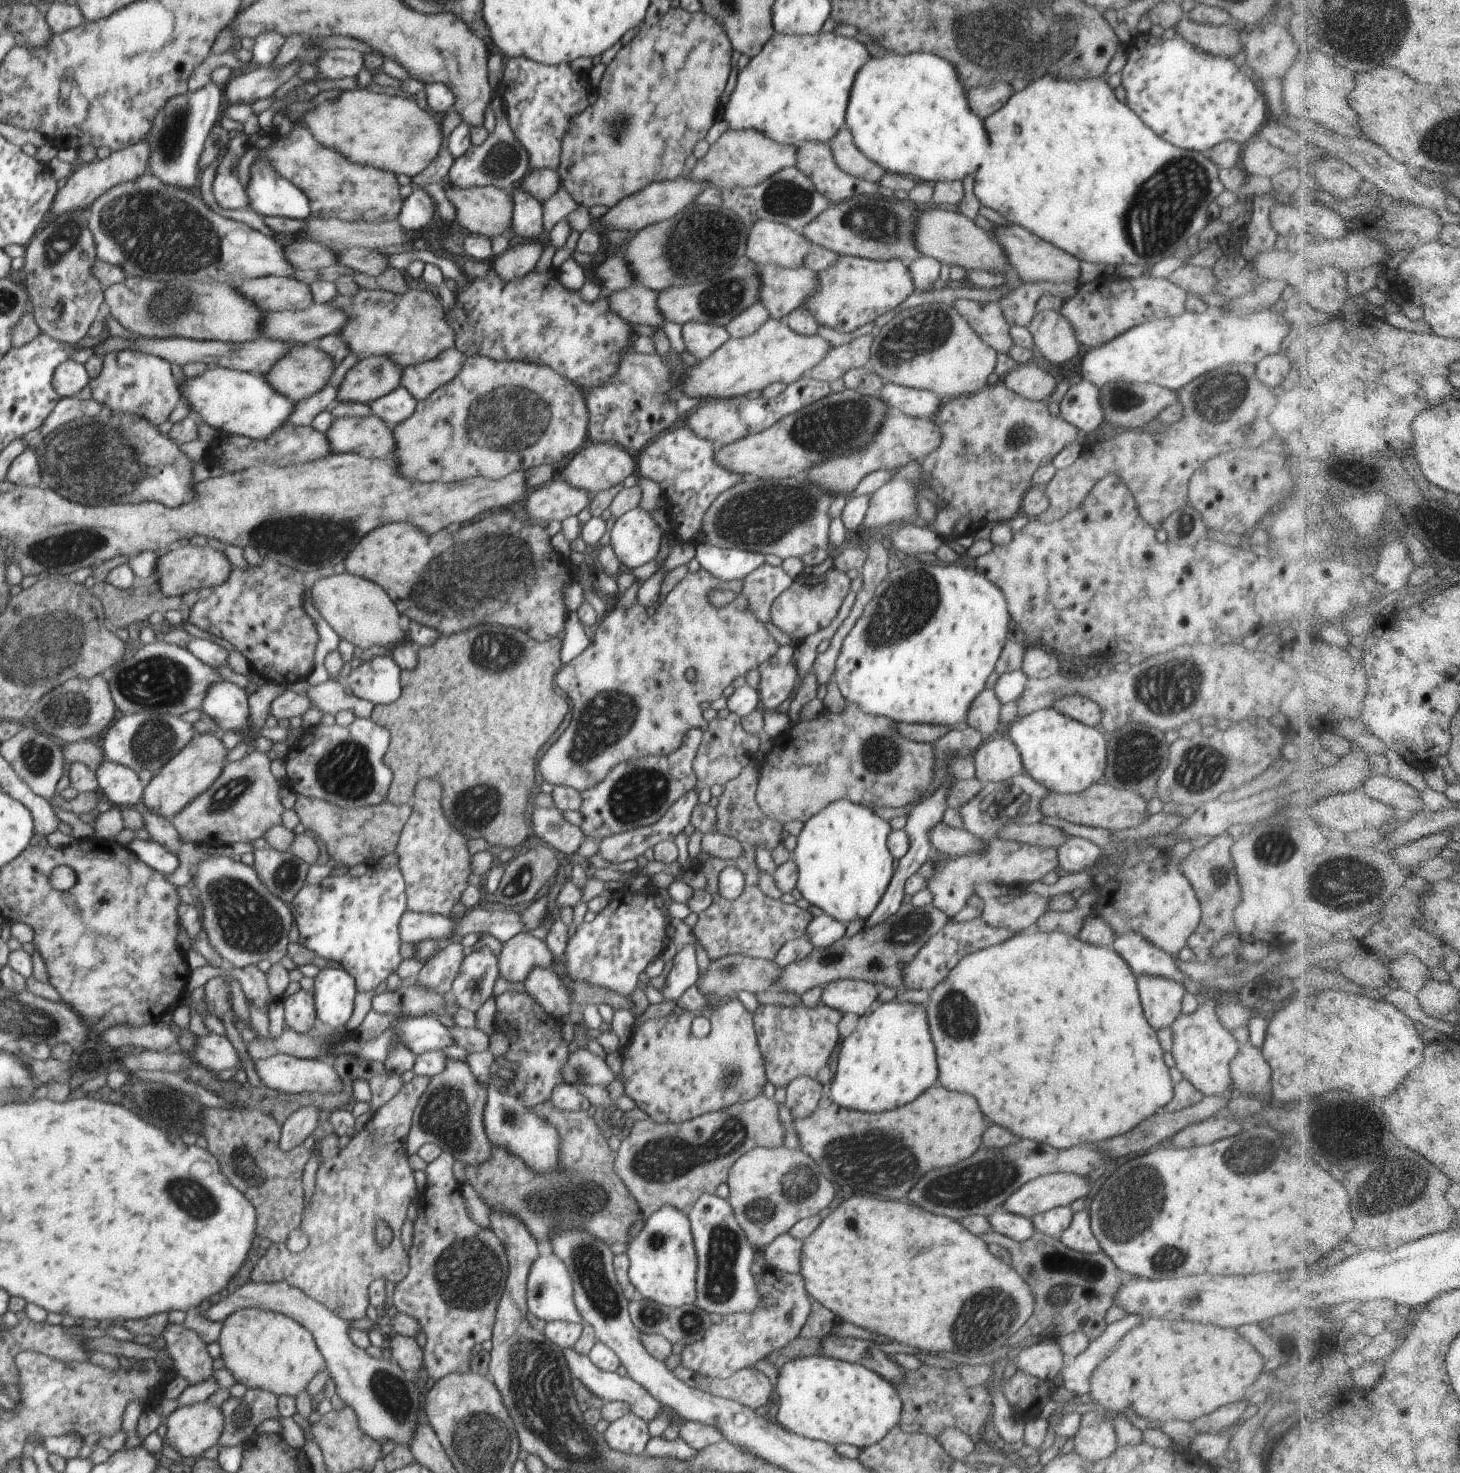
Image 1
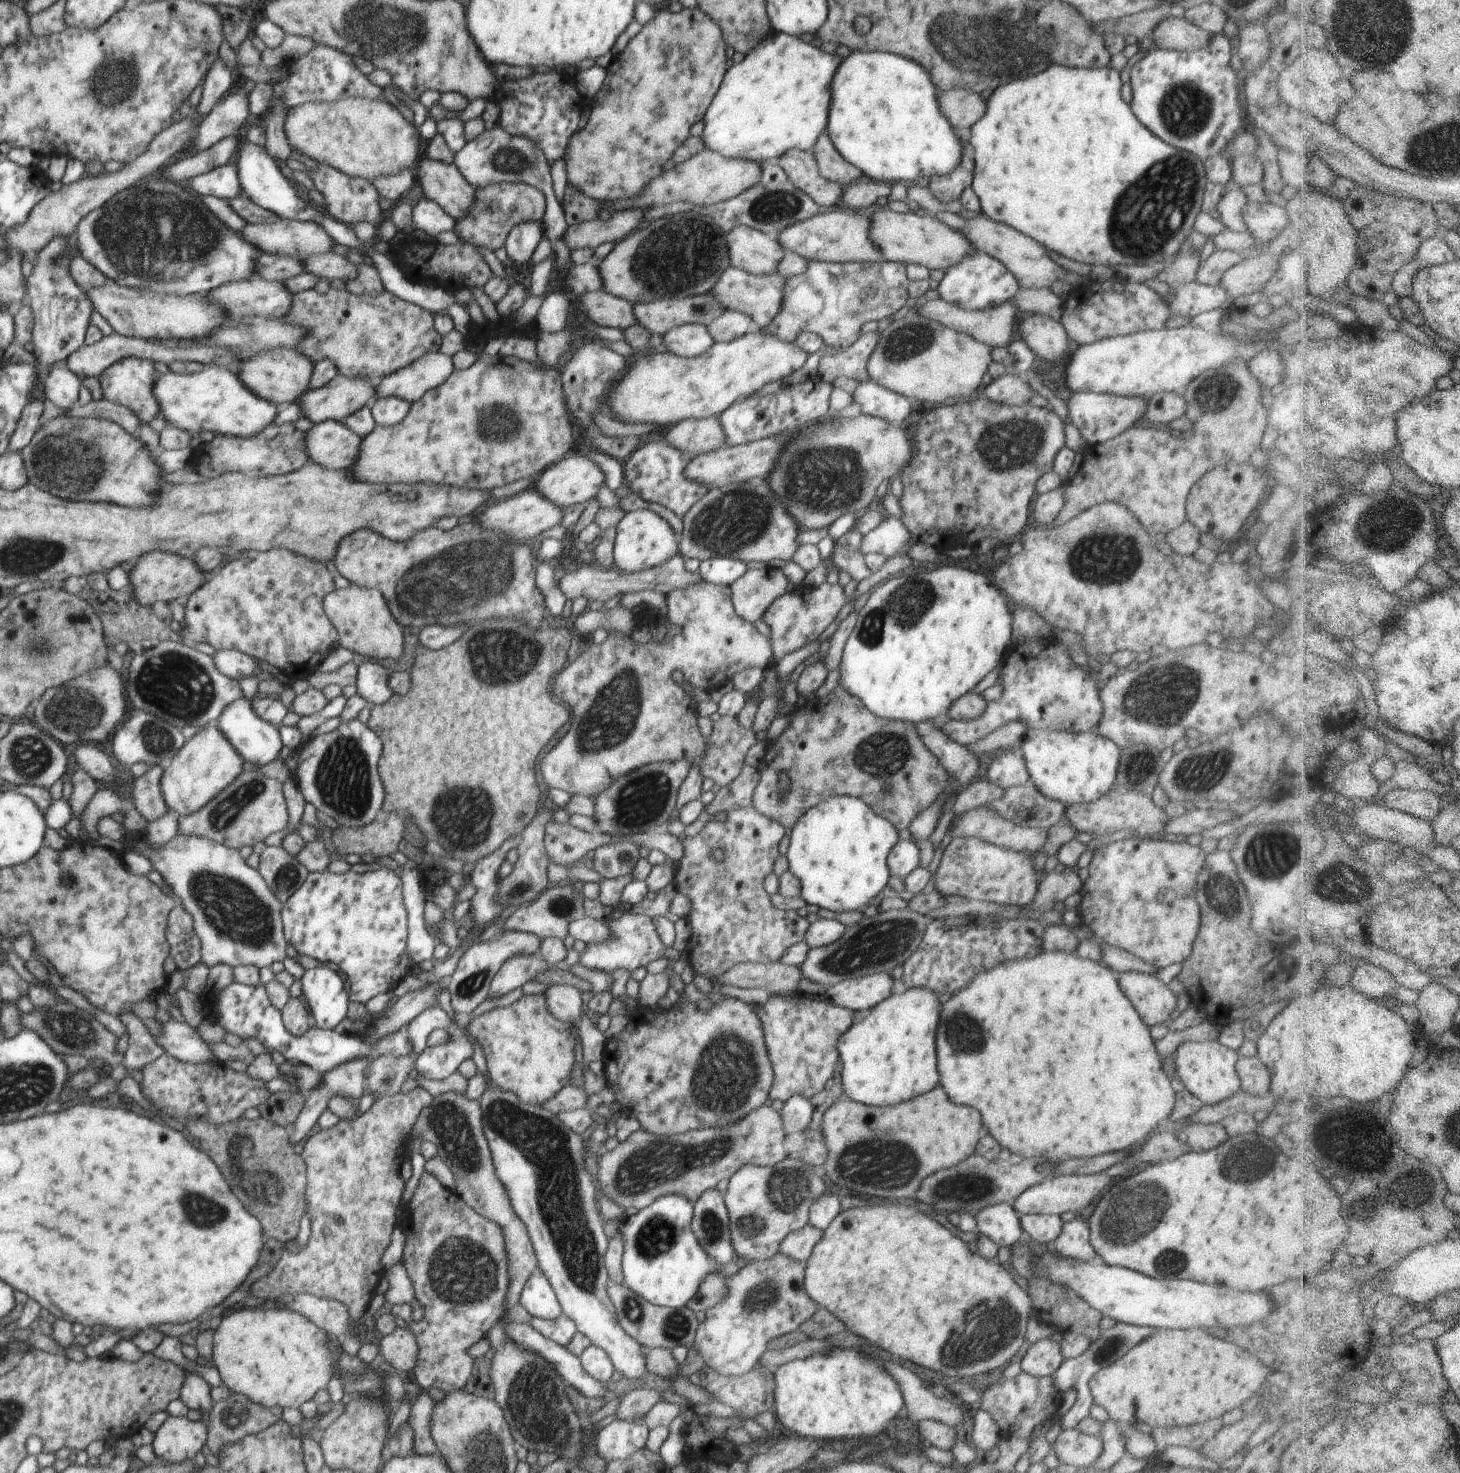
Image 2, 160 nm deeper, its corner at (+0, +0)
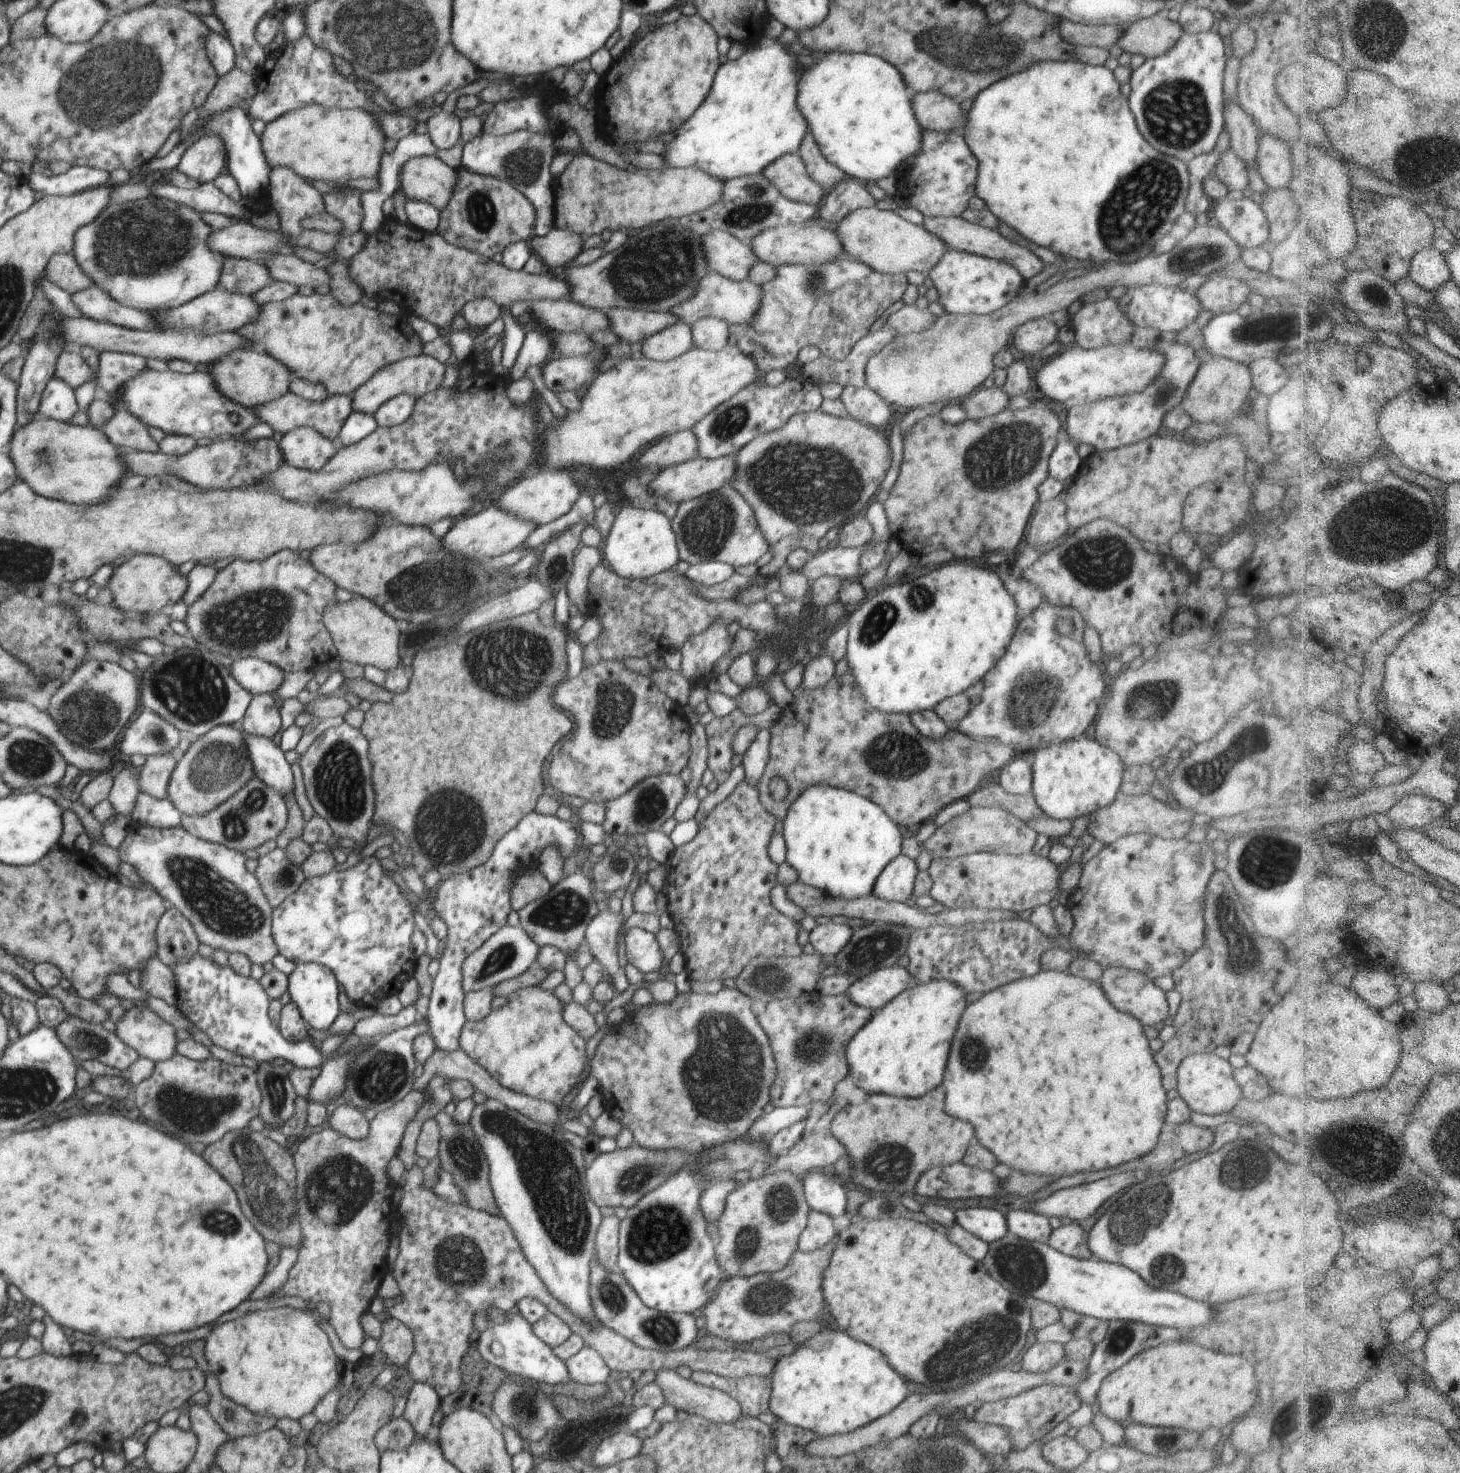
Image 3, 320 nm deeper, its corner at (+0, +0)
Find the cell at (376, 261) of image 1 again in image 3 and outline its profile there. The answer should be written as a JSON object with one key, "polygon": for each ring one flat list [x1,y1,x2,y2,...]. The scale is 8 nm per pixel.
{"polygon":[[280,252,262,261,274,281,315,288,329,284,330,275,326,269,317,268,312,263,298,259,292,252]]}

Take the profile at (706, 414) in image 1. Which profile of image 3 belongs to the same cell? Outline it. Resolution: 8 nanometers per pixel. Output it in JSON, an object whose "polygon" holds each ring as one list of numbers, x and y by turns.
{"polygon":[[680,431,665,437,644,452,638,462,644,469,663,469,694,459,697,440,690,431]]}

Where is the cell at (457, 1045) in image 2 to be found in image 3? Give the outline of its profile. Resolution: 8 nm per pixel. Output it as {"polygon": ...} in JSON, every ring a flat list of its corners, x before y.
{"polygon":[[534,810,496,843,484,864,463,873,452,873,433,890,432,915,437,915,446,923,447,936,440,948,439,971,433,978,426,1019,429,1022,429,1033,440,1051,455,1051,459,1048,459,1036,467,1021,463,1011,464,959,508,924,513,885,516,886,523,870,538,866,539,856,547,846,555,846,563,859,573,855,578,844,576,823,576,820,565,821,555,815,541,815]]}

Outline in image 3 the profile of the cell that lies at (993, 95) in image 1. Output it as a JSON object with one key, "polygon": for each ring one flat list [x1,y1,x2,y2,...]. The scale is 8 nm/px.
{"polygon":[[940,91,916,93,911,107,918,124,927,131,964,132,967,113,960,110,959,103]]}

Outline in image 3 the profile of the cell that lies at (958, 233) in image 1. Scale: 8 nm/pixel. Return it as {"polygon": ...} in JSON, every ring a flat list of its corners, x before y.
{"polygon":[[877,207,859,208,849,212,835,226,843,246,842,256,865,264,882,275,906,275,918,271,927,275,944,256,947,246,922,225,915,225,898,215,897,211]]}

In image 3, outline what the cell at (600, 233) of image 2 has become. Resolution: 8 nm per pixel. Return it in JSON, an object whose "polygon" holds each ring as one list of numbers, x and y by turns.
{"polygon":[[550,229,548,234,533,236,528,244,532,255,536,255,550,271,558,271,580,254,581,243,586,238,564,229]]}

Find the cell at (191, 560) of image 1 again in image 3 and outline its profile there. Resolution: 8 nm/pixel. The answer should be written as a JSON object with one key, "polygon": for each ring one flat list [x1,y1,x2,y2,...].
{"polygon":[[136,555,114,569,107,586,112,592,112,605,123,612,137,612,145,615,160,613,166,604,176,604,187,589,187,578,181,576,167,560,159,556]]}

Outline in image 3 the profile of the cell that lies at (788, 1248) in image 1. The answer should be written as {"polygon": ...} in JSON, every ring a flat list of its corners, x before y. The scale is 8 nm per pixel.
{"polygon":[[810,1209,806,1228,798,1241,798,1250,810,1252,822,1248,837,1236,836,1221,828,1214]]}

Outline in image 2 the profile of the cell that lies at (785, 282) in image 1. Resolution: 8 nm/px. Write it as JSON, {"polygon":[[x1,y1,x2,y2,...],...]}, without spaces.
{"polygon":[[728,266,718,277,715,285,711,288,711,294,717,299,726,311,736,311,748,315,755,326,762,330,768,326,778,314,785,285,783,276,778,273,771,275,753,275,742,269]]}

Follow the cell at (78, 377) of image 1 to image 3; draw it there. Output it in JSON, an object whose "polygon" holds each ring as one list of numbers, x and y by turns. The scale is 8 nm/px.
{"polygon":[[52,377,42,391,37,412,40,412,46,419,70,422,79,411,74,391,75,389,69,384]]}

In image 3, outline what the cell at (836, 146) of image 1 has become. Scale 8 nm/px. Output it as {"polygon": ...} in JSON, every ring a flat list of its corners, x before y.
{"polygon":[[812,133,804,135,797,153,805,164,808,176,823,187,825,193,846,178,842,170,830,164,825,156,822,156]]}

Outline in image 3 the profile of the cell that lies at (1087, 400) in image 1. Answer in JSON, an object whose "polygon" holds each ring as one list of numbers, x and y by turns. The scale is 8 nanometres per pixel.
{"polygon":[[1158,340,1151,347,1163,353,1165,365,1157,377,1137,393,1108,397,1094,402,1069,408,1066,414,1066,437,1076,445,1088,444,1098,452,1113,451,1120,446,1136,444,1154,436,1163,424,1163,418,1174,408,1180,406,1189,390,1192,379,1201,364,1196,351,1177,341]]}

